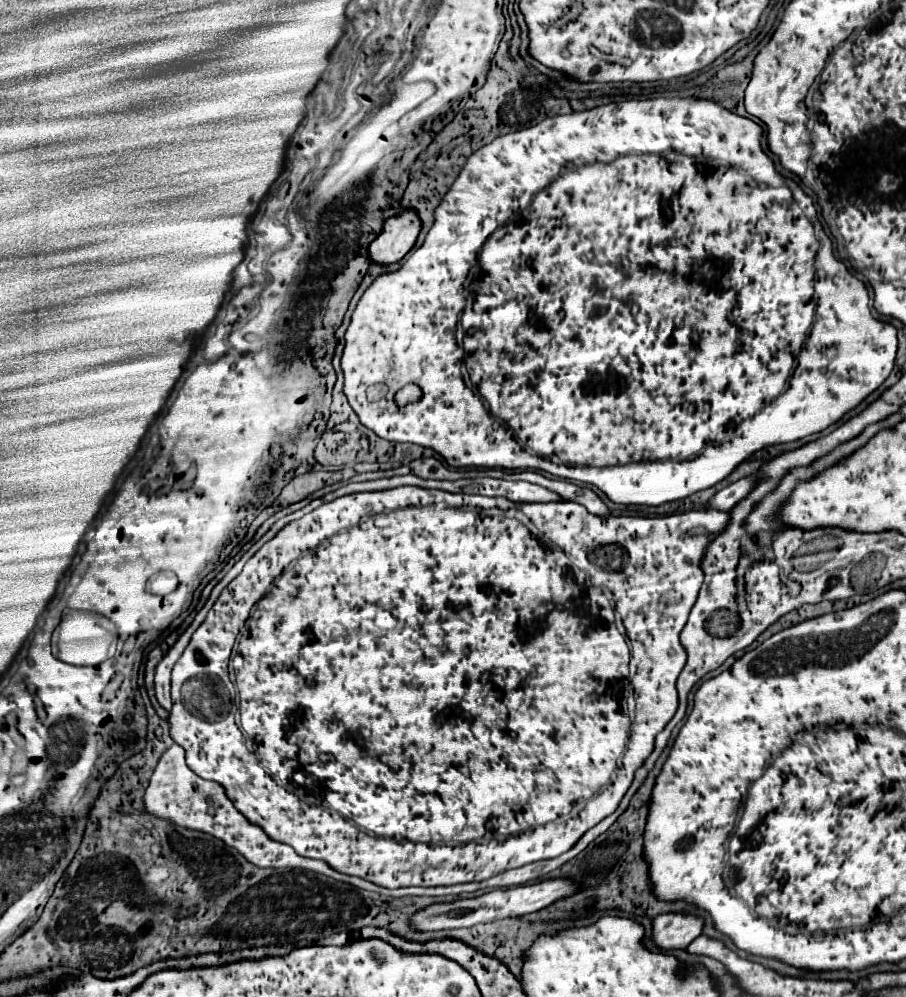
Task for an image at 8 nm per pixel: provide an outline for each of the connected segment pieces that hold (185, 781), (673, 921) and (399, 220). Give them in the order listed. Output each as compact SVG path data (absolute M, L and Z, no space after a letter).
M173 744L161 756L161 760L159 760L151 780L149 780L149 786L147 786L145 794L143 794L143 808L151 816L165 818L165 820L169 820L169 822L173 822L177 826L197 830L197 832L205 832L205 834L211 834L211 836L223 840L225 846L235 848L251 864L255 864L259 868L301 868L301 870L313 870L313 872L325 874L325 876L335 878L335 880L345 880L345 882L351 882L351 884L353 882L359 884L357 878L343 876L343 874L335 872L323 860L303 858L303 856L295 854L287 844L279 844L279 842L271 840L269 836L265 836L259 826L253 826L253 822L249 822L233 806L233 802L227 798L223 786L217 786L217 782L209 782L209 780L199 778L185 764L185 750L179 744Z
M661 914L653 918L651 940L661 950L687 948L703 928L703 920L691 914Z
M403 210L385 222L381 234L369 244L369 258L375 264L399 262L415 244L421 232L421 220L415 210Z

